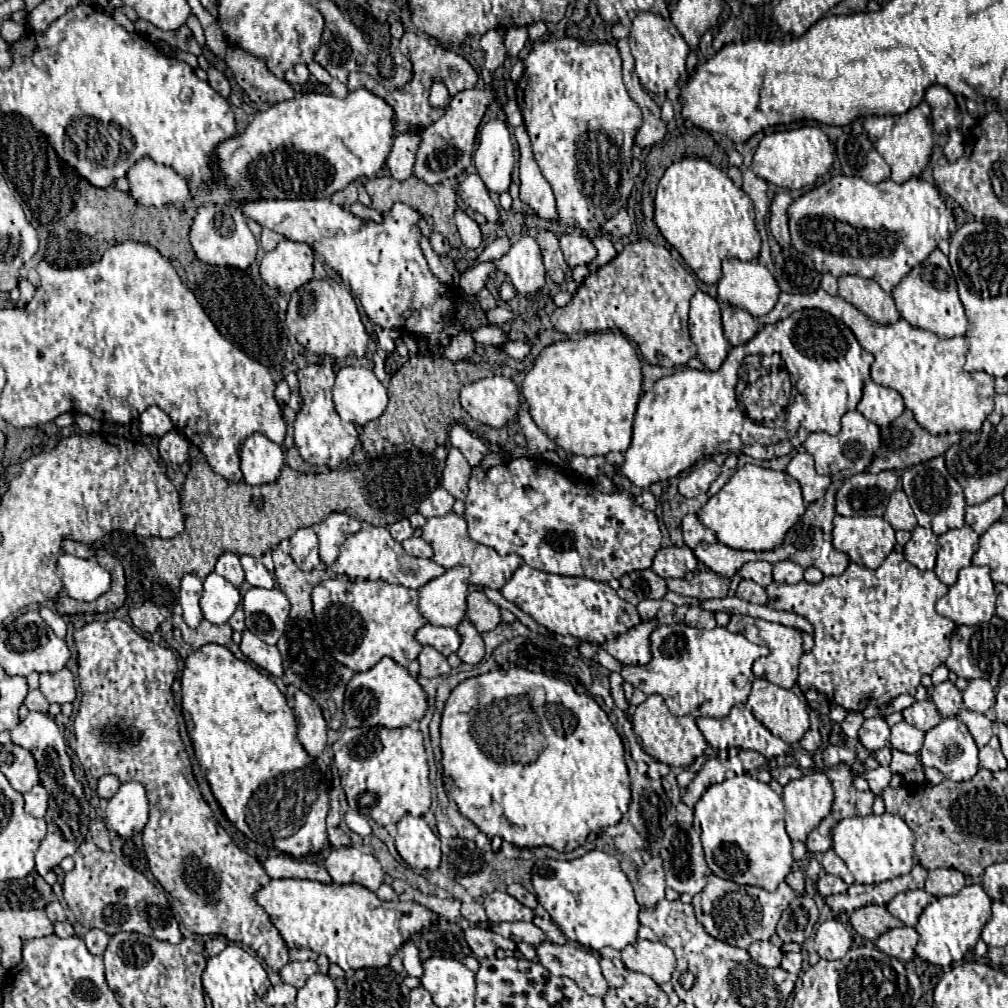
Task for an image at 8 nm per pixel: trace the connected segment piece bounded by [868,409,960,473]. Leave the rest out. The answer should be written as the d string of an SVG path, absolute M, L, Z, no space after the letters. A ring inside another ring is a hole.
M904 409L904 413L892 421L890 425L890 437L892 437L892 443L890 447L888 445L882 445L880 449L880 455L878 459L872 461L870 469L872 473L880 473L880 471L886 471L886 469L906 469L910 465L918 465L918 463L924 463L928 459L934 459L938 455L944 455L948 451L948 447L952 447L958 439L960 439L960 433L942 433L942 435L930 435L924 427L920 427L912 415L912 411Z

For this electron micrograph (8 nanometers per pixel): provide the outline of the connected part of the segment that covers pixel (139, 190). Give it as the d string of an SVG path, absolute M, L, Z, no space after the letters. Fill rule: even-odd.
M148 157L140 159L130 169L126 179L130 181L130 195L142 205L174 205L184 211L184 207L192 203L188 179L172 171L172 167L158 165Z

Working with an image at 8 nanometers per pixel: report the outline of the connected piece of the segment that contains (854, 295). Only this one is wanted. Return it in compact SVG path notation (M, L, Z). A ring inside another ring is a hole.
M842 275L838 277L838 295L880 325L890 325L900 319L892 295L886 293L874 279Z

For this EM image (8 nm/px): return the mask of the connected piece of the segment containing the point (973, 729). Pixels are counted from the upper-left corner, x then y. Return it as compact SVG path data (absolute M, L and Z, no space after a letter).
M962 707L960 713L958 713L958 719L968 727L968 731L972 733L978 747L984 747L990 741L990 737L992 737L992 721L986 715L974 713L974 711L968 711L966 707Z

